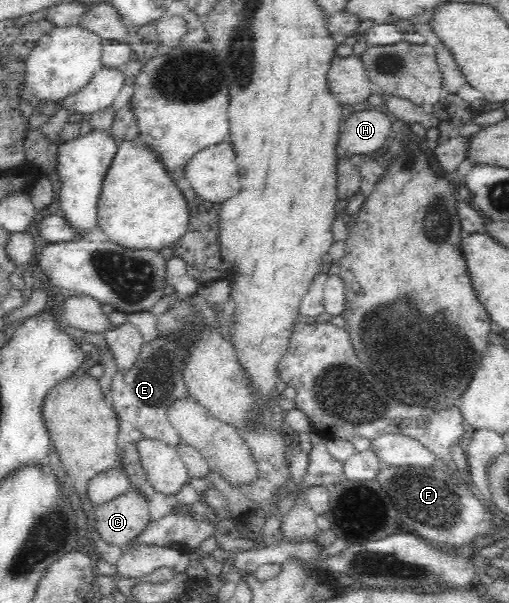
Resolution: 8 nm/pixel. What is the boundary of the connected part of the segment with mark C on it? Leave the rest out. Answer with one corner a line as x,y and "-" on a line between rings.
137,490
125,492
117,499
94,508
94,529
108,545
124,547
134,537
138,537
151,520
151,505

